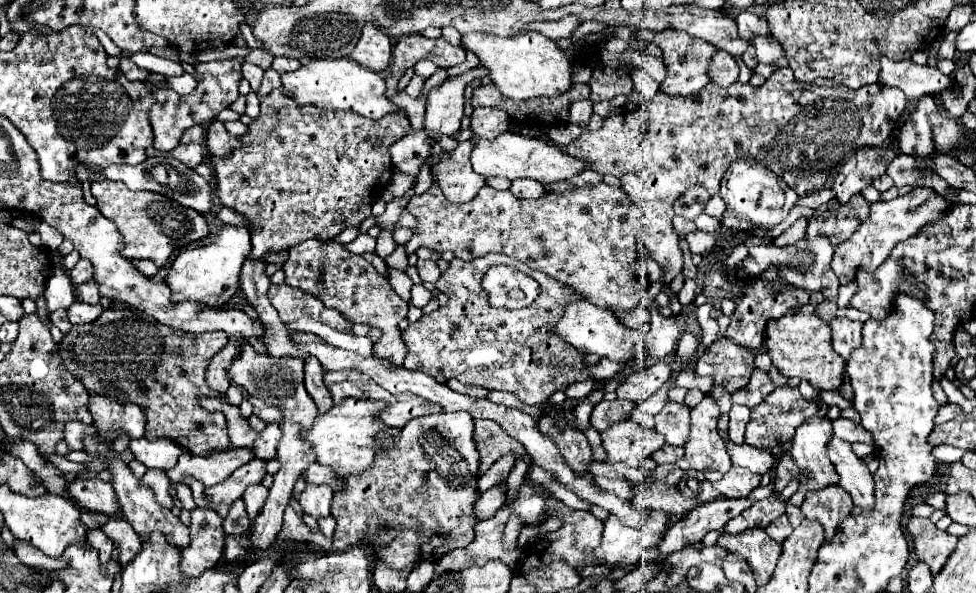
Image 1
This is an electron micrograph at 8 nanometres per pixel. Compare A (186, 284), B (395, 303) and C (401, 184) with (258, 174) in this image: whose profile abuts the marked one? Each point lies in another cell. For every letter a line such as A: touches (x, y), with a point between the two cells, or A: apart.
A: touches (250, 244)
B: touches (302, 241)
C: touches (390, 179)

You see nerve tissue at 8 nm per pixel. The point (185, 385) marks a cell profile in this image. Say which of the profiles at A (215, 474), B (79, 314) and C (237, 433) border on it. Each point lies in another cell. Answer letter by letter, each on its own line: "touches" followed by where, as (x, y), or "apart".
A: touches (209, 454)
B: touches (88, 322)
C: touches (227, 430)

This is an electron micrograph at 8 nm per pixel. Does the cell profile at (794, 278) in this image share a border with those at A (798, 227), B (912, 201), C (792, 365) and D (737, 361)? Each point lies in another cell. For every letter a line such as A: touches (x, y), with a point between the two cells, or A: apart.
A: touches (787, 244)
B: touches (832, 267)
C: touches (819, 316)
D: apart

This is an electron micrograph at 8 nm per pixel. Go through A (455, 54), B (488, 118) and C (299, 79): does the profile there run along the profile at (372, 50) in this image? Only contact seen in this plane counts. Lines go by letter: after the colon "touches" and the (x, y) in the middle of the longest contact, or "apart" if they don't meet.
A: touches (391, 53)
B: apart
C: touches (362, 65)

